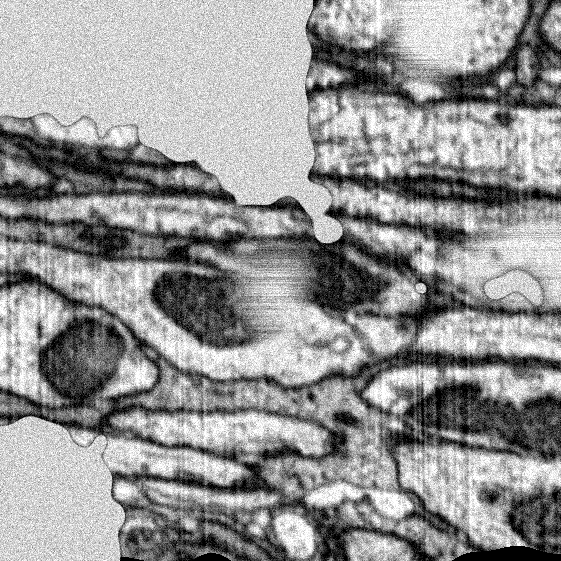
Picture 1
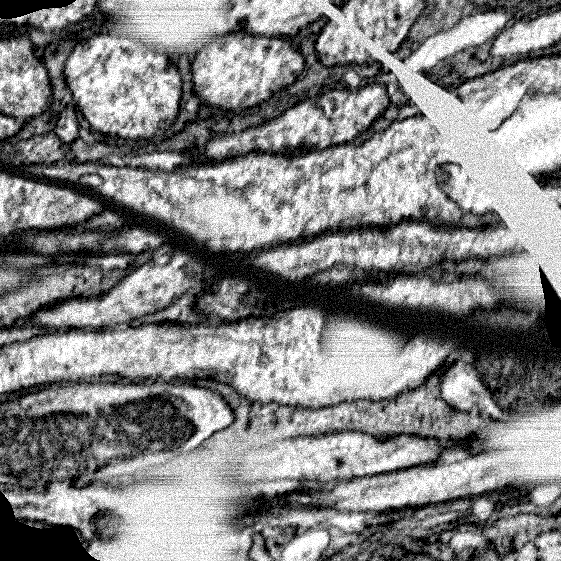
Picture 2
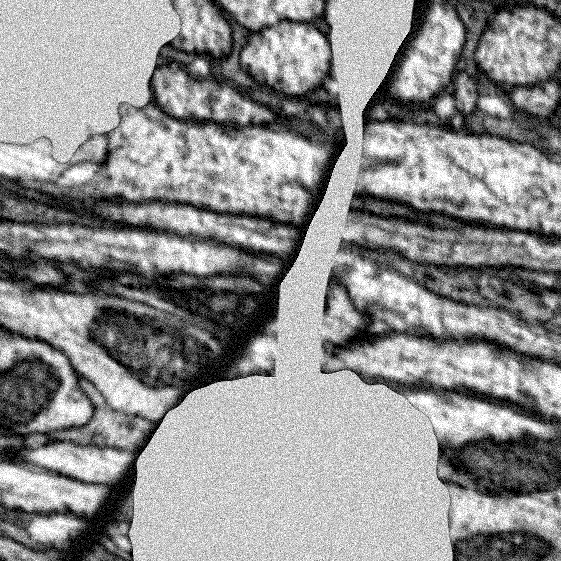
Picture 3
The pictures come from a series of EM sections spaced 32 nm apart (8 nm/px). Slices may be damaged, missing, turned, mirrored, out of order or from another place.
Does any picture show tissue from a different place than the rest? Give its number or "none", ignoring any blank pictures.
none

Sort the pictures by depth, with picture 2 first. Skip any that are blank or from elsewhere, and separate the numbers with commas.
2, 1, 3

